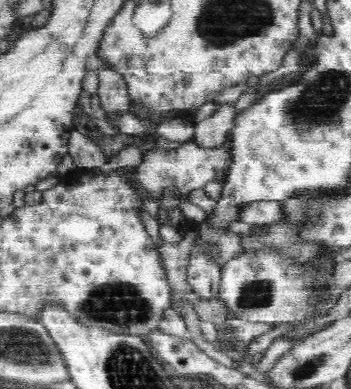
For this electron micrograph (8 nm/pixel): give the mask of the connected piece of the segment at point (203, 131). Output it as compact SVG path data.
M224 104L209 118L196 123L192 140L197 147L204 149L223 146L234 126L234 105Z

